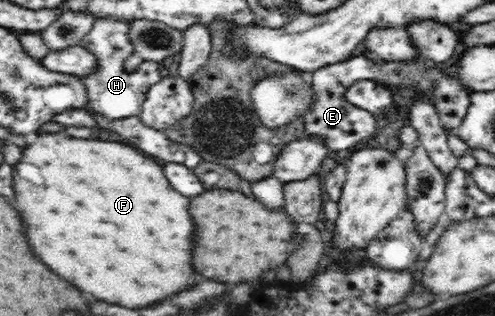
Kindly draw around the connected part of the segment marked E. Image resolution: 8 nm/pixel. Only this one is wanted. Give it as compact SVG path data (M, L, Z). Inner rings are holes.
M367 54L325 66L310 74L309 80L313 84L316 96L313 97L313 102L308 106L307 113L303 117L305 137L316 138L329 151L345 150L355 146L363 138L373 136L373 132L377 128L375 124L380 124L380 120L377 120L377 117L369 109L353 105L346 97L349 88L359 80L417 88L418 94L429 95L435 103L445 130L459 128L470 105L469 95L462 88L463 85L459 78L449 79L442 63L435 63L427 59L420 59L413 65L405 65L405 63L387 63Z

